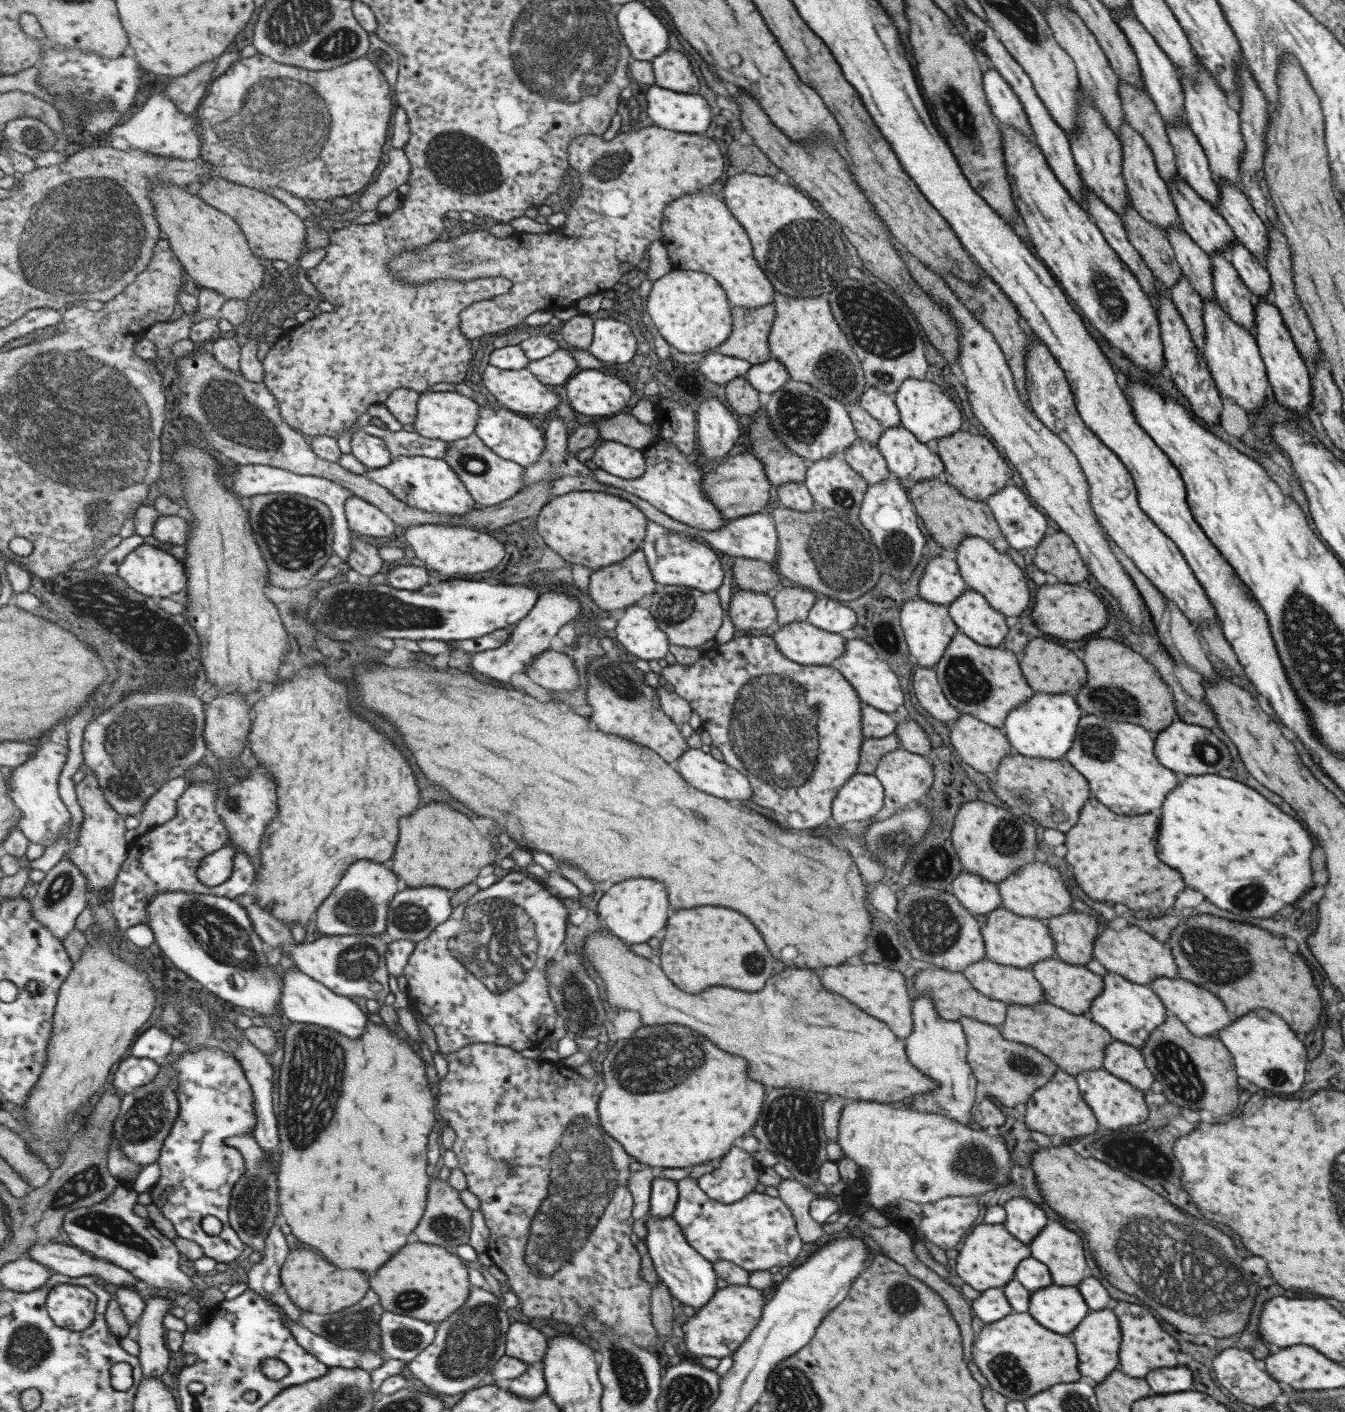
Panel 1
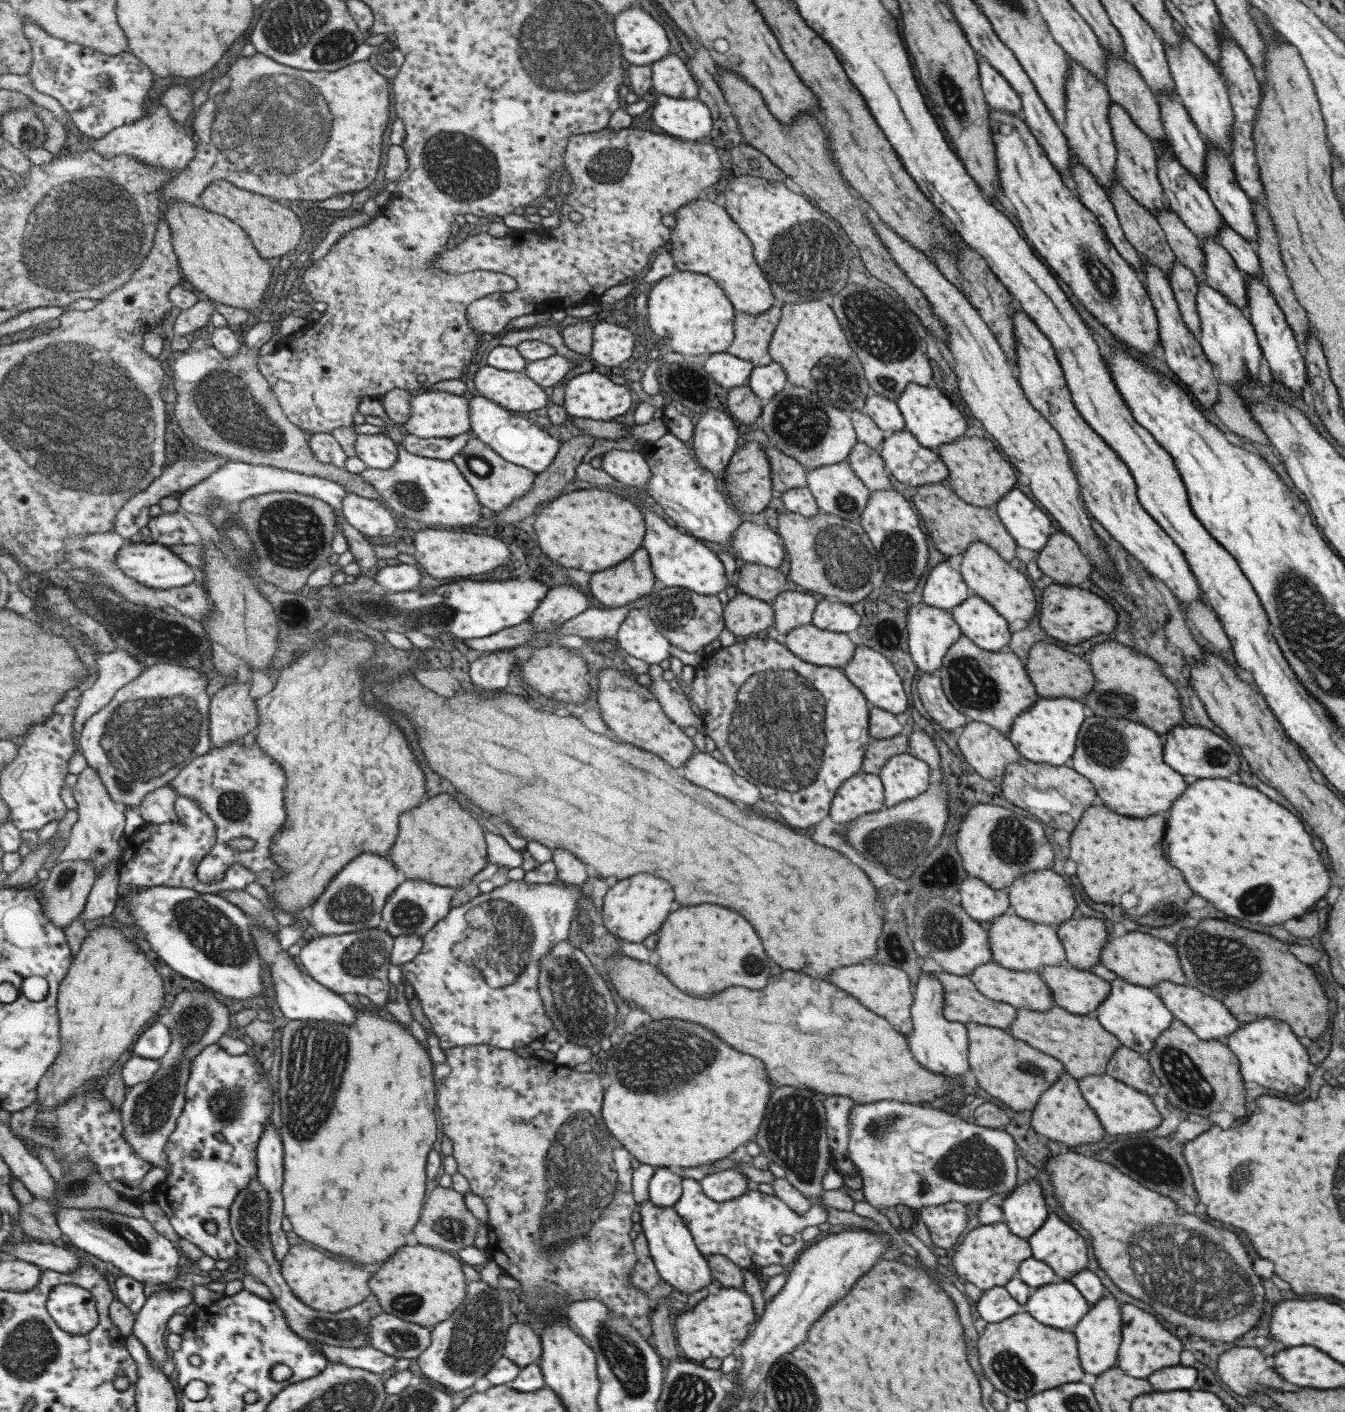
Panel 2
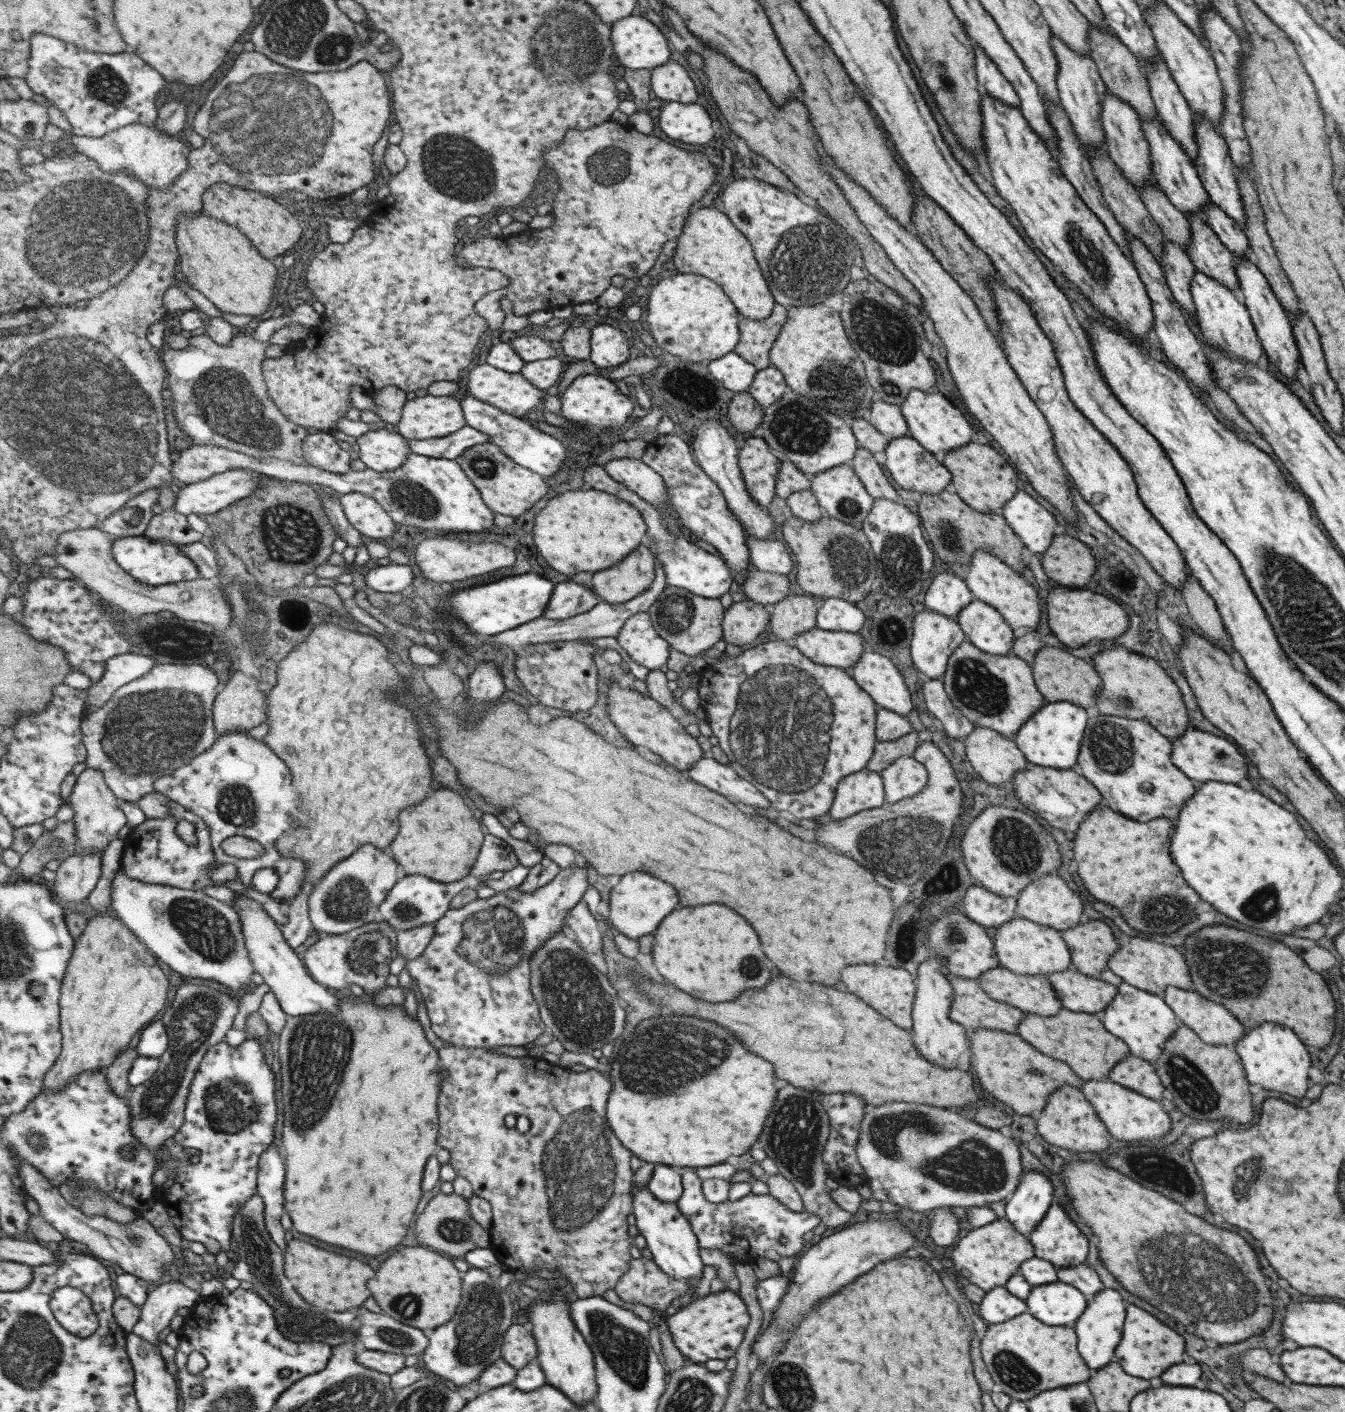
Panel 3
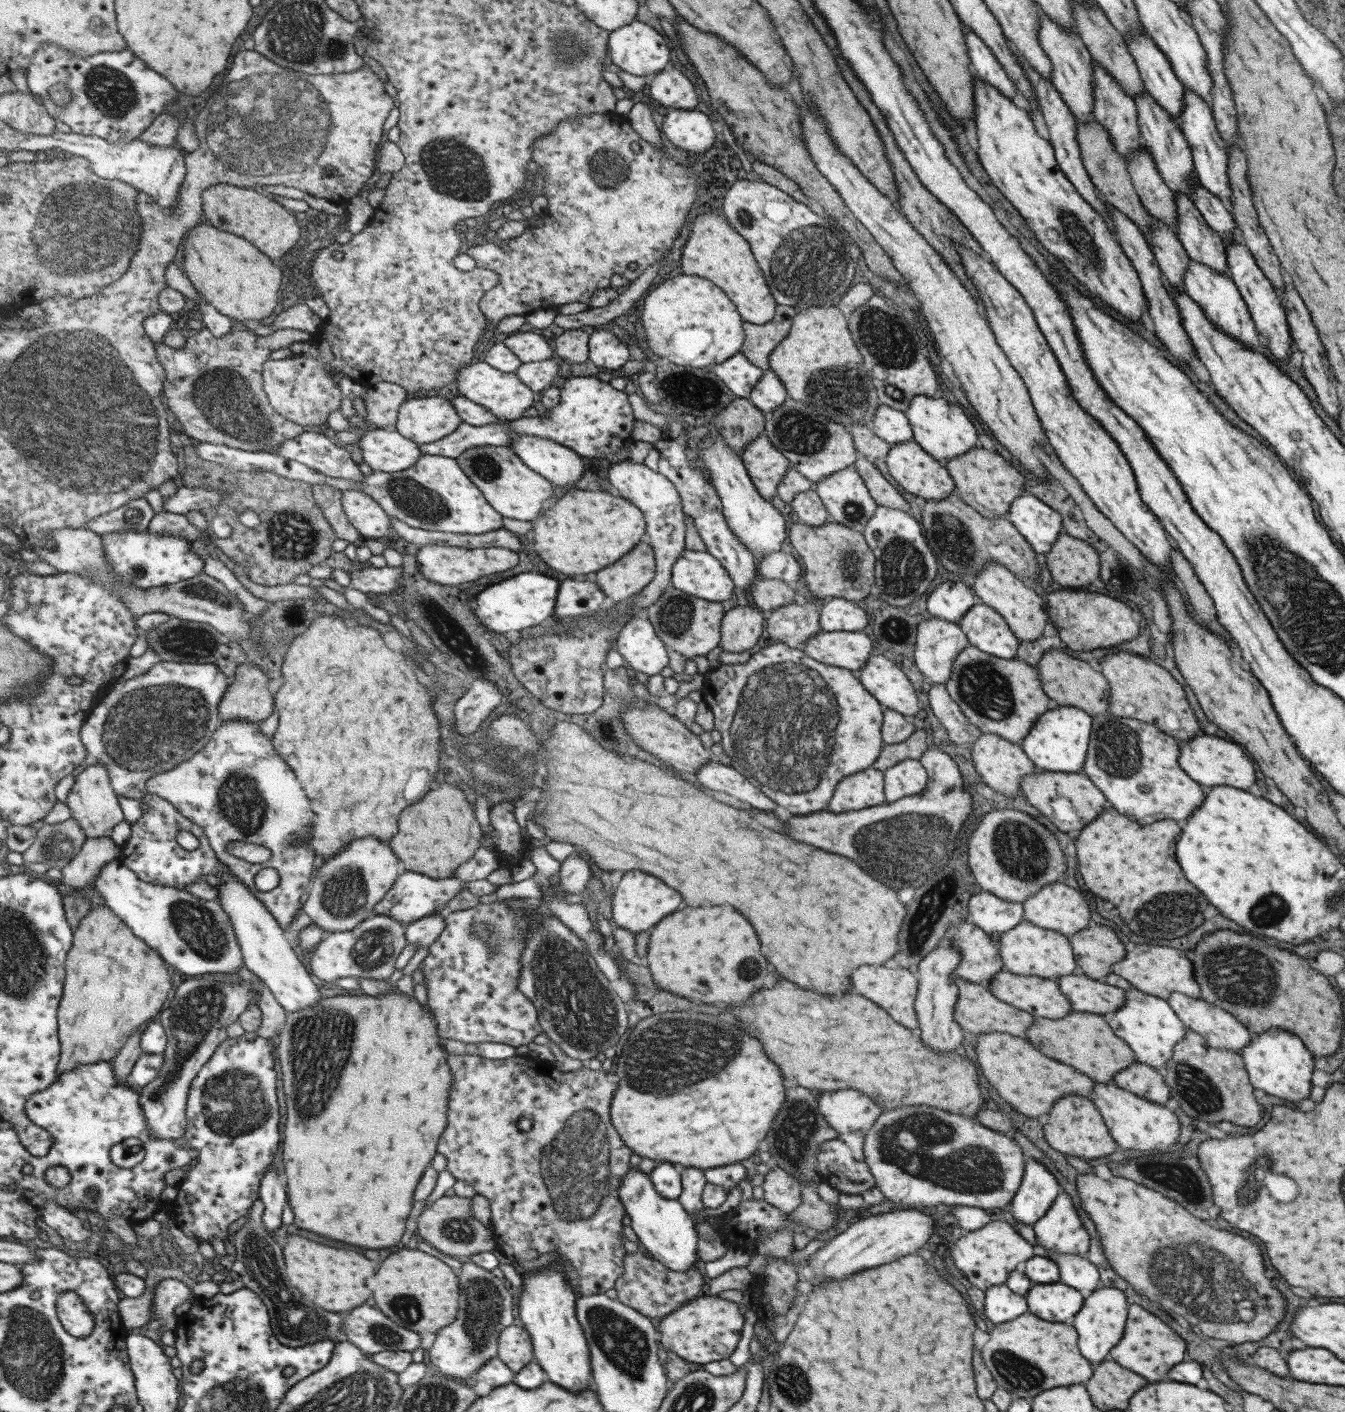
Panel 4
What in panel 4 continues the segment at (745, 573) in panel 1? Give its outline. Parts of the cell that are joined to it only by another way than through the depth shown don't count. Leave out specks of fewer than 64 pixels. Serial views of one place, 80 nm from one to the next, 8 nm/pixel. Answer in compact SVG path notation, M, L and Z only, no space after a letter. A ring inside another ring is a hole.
M757 576L748 591L752 604L759 606L761 610L772 611L798 599L793 587L777 579L765 579L761 576Z

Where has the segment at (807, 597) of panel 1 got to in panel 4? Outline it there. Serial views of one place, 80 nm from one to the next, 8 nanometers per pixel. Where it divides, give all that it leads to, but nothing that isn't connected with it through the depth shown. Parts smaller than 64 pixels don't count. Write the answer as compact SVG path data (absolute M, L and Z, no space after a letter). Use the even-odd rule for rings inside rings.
M798 598L772 610L764 628L769 642L778 641L791 648L801 648L808 638L821 631L819 608L819 605Z

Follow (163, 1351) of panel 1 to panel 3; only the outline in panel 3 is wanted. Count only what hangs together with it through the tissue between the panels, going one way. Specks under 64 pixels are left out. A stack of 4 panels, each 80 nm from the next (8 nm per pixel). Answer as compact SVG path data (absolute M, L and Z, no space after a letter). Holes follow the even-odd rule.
M176 1279L162 1283L149 1293L147 1302L142 1306L142 1317L133 1326L132 1333L159 1346L159 1340L164 1340L177 1310L191 1309L200 1297L199 1291L193 1291Z

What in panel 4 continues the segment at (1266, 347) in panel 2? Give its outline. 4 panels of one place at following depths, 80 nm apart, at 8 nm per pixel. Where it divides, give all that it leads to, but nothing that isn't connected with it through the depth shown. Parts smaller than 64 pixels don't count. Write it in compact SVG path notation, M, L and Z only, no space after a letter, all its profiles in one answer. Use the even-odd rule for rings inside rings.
M1224 241L1226 243L1225 256L1228 276L1237 287L1243 302L1246 304L1261 342L1268 348L1269 354L1273 358L1278 361L1283 359L1287 361L1291 338L1280 297L1263 274L1263 271L1256 265L1247 247L1241 241Z

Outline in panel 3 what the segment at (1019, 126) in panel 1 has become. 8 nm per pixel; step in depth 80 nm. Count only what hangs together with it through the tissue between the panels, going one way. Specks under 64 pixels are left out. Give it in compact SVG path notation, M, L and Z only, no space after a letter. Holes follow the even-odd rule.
M974 48L974 62L975 62L975 75L979 84L979 89L991 98L1011 106L1011 108L1018 108L1020 101L1016 96L1016 92L1013 90L1011 83L999 73L999 70L995 68L995 64L992 64L989 57L985 56L981 52L981 48Z

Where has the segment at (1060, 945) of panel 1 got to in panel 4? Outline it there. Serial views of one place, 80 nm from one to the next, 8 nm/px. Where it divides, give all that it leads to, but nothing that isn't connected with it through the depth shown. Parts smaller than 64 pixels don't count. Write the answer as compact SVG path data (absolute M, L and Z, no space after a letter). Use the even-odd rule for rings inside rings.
M1090 924L1070 935L1068 941L1083 974L1099 982L1104 982L1111 965L1126 955L1124 944L1105 925Z

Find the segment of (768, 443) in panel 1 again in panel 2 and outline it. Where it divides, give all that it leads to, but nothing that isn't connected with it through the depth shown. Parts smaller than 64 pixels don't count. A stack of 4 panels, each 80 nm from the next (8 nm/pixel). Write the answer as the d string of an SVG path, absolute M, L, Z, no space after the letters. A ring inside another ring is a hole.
M760 445L760 447L764 450L764 453L766 452L766 457L770 462L770 483L773 490L781 493L788 488L806 486L807 469L805 466L772 446Z

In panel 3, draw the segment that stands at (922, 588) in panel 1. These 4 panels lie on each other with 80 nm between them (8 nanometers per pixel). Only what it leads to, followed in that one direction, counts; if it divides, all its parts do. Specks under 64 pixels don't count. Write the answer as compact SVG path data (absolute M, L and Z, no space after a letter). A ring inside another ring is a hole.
M942 571L933 578L924 595L928 610L955 620L957 613L967 606L974 596L967 590L963 579Z

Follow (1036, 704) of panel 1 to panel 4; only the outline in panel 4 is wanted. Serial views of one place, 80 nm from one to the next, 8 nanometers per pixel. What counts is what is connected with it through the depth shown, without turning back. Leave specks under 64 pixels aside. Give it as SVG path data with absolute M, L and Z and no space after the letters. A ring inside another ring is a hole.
M1052 705L1043 716L1039 716L1035 726L1029 729L1020 746L1037 770L1079 773L1085 762L1091 725L1092 717L1083 710L1073 706Z

